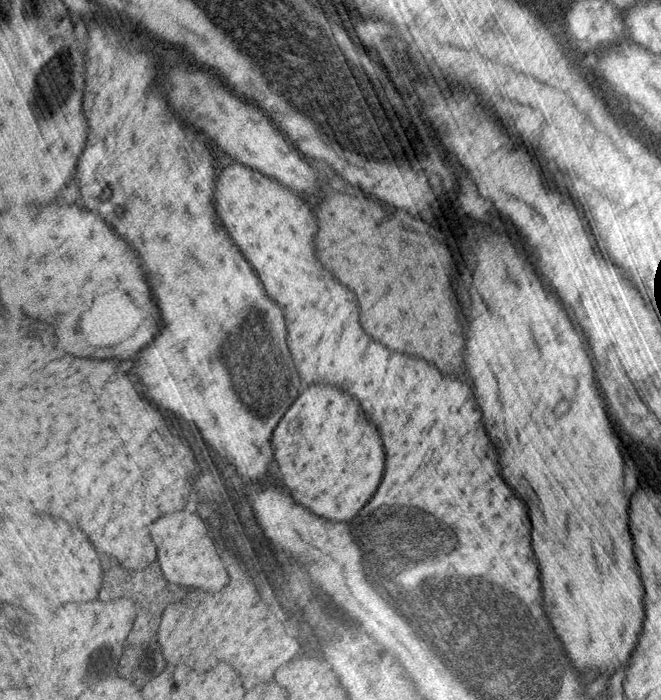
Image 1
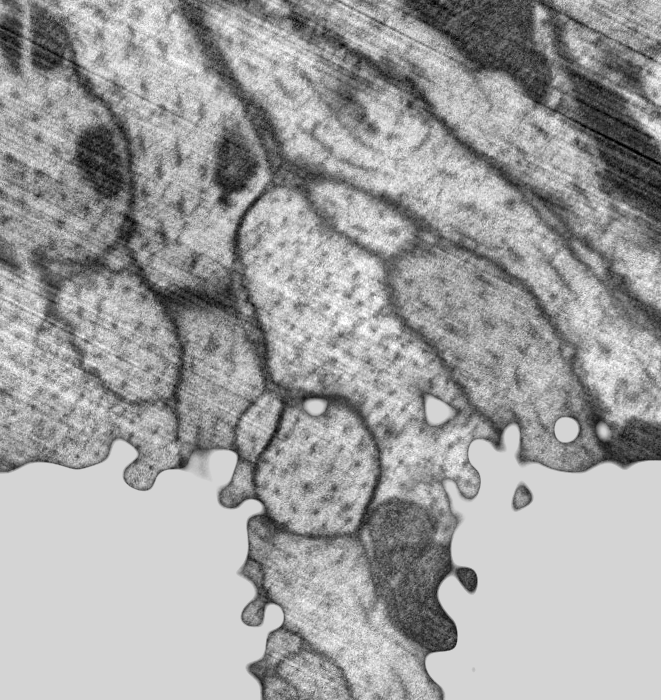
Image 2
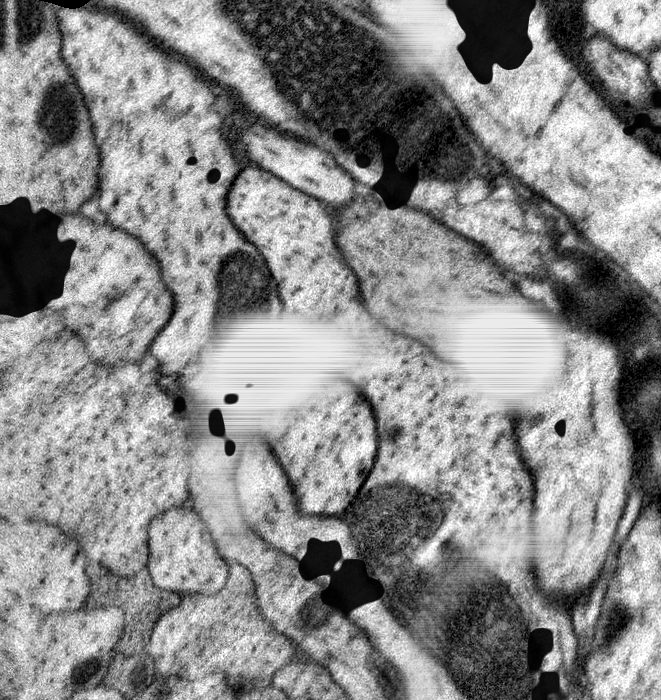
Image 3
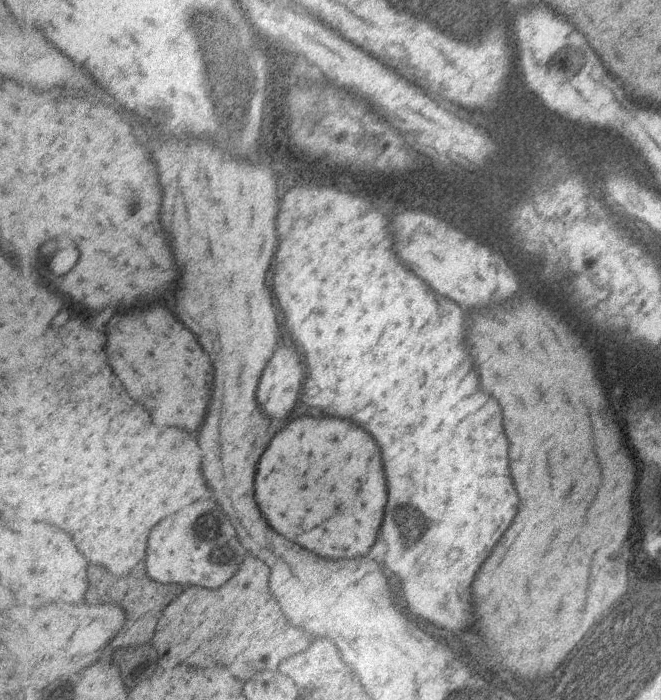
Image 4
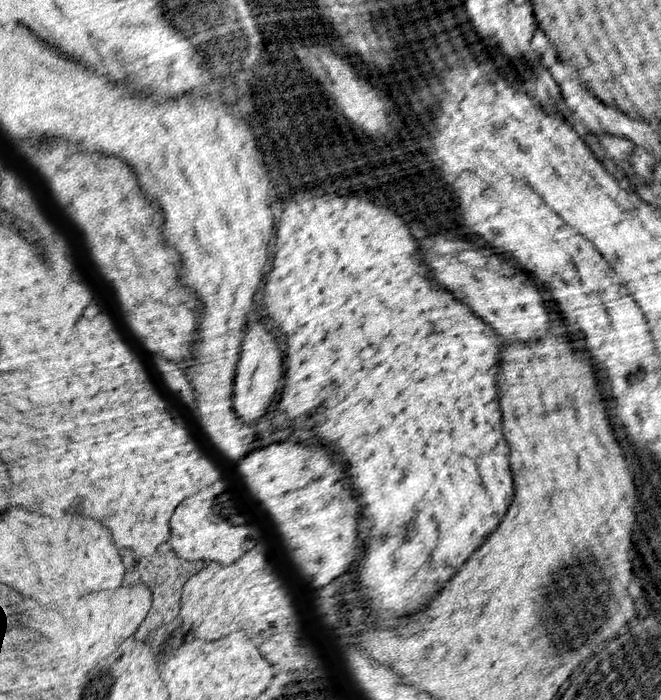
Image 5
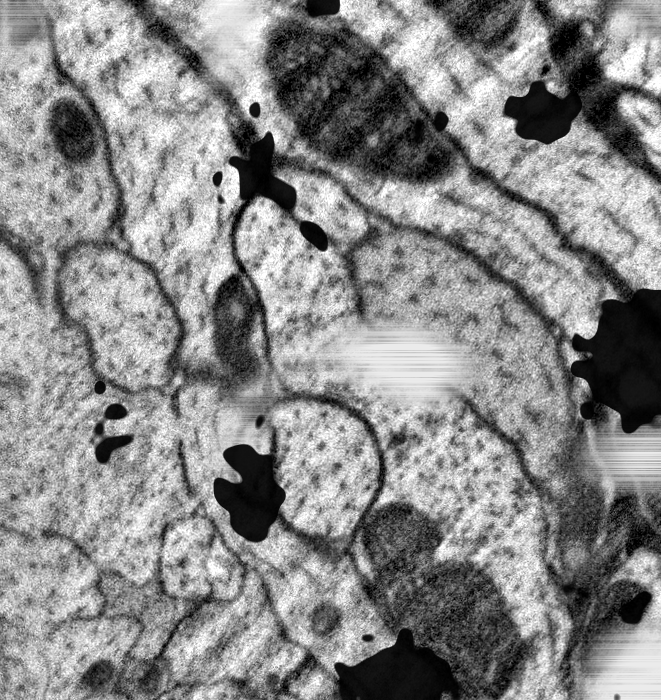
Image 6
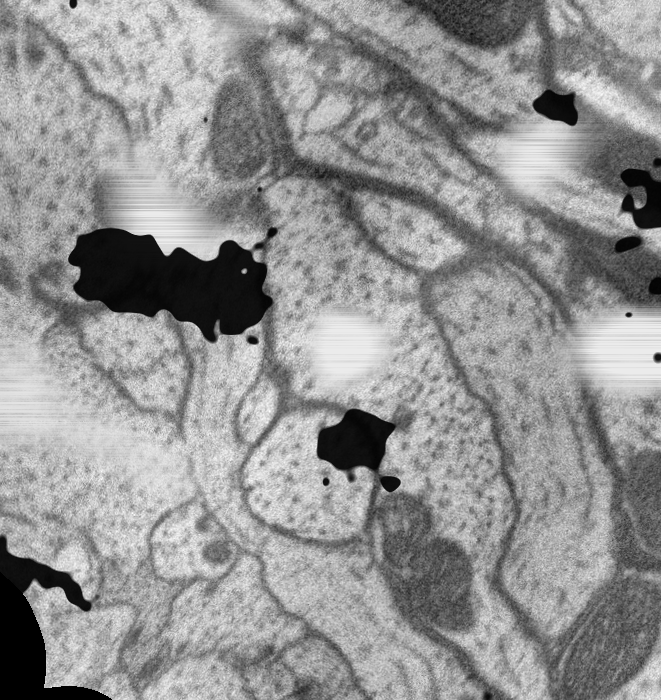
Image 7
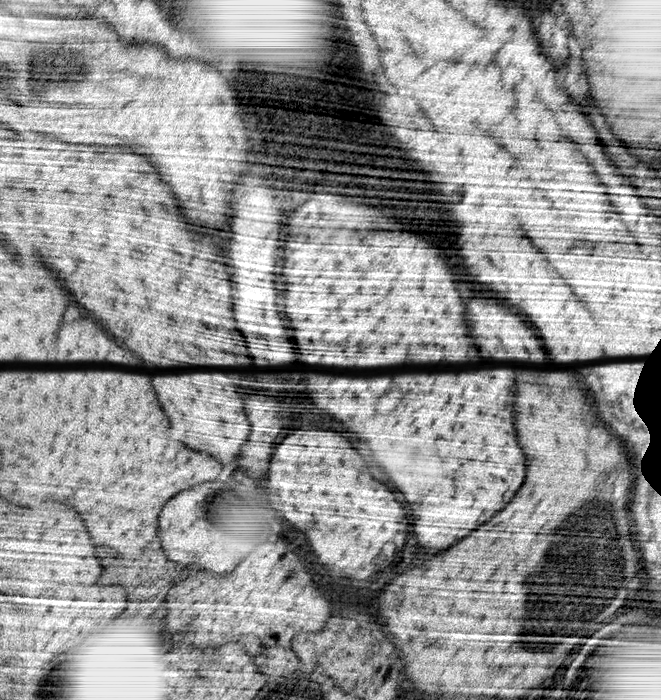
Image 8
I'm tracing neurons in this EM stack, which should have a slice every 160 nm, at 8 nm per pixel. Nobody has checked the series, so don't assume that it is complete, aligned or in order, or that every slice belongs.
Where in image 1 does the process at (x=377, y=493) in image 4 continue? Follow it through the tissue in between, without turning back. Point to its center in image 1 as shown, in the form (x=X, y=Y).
(x=331, y=457)

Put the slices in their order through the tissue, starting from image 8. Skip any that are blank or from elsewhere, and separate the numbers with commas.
8, 5, 4, 7, 2, 6, 3, 1

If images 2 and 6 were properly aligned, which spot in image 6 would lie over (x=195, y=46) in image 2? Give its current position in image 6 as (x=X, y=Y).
(x=183, y=39)

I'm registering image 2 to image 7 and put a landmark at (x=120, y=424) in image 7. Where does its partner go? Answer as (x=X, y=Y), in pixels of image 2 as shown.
(x=118, y=431)

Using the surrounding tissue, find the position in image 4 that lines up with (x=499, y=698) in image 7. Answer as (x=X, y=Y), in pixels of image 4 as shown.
(x=496, y=699)

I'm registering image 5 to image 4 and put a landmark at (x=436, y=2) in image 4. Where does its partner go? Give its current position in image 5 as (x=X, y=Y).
(x=418, y=21)

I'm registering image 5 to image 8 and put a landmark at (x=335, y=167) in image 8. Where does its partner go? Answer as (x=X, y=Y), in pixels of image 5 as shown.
(x=332, y=165)

